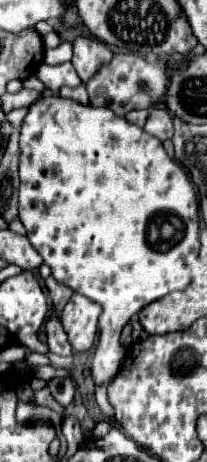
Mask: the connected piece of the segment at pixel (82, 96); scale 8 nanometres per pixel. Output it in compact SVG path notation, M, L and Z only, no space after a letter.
M81 83L79 87L63 87L63 89L59 91L59 95L61 95L61 97L75 99L75 101L79 101L79 103L83 103L83 105L89 105L87 89L85 89L85 85L83 85L83 83Z

